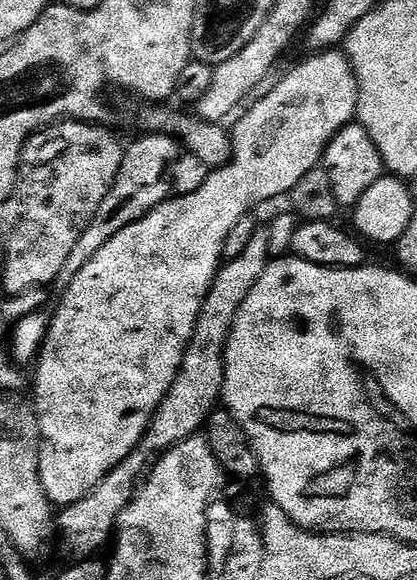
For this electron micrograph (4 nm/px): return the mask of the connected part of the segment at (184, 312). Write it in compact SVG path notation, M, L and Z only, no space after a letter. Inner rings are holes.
M337 48L317 52L309 57L313 58L299 63L290 74L283 75L274 84L273 90L266 89L264 91L266 94L262 93L256 99L258 102L253 107L250 105L244 111L246 114L234 126L231 126L233 136L233 160L231 162L228 162L223 168L212 171L203 184L203 188L199 188L199 192L170 197L168 200L160 202L150 214L145 215L135 224L123 228L123 232L119 232L111 240L107 240L107 244L103 244L103 248L99 248L99 252L95 252L95 256L91 256L87 268L83 268L83 272L79 272L79 276L75 276L75 280L69 286L64 287L62 294L65 295L62 296L57 311L52 311L49 335L45 337L45 344L35 362L37 383L34 381L31 386L33 405L37 407L37 427L41 429L41 479L49 501L53 503L54 507L64 508L86 498L101 483L103 476L107 476L107 472L115 469L133 451L135 444L139 444L139 440L145 434L145 429L149 426L149 421L159 408L159 404L167 396L167 392L183 364L185 349L189 347L189 341L195 332L195 324L203 300L207 296L218 270L223 265L221 253L223 252L223 244L227 240L227 232L231 232L231 228L235 228L235 224L239 224L239 220L250 217L256 206L261 206L264 202L271 201L272 198L284 199L288 196L295 188L295 184L299 184L299 180L303 180L303 176L307 176L307 172L318 169L322 165L321 157L324 154L323 168L331 180L331 188L335 191L337 205L341 208L356 206L358 200L363 196L363 192L367 192L367 188L371 188L371 184L375 184L375 180L379 180L386 173L383 160L379 156L379 148L375 148L375 140L371 140L369 133L360 124L345 126L349 121L352 123L357 117L357 77L353 74L349 59Z

